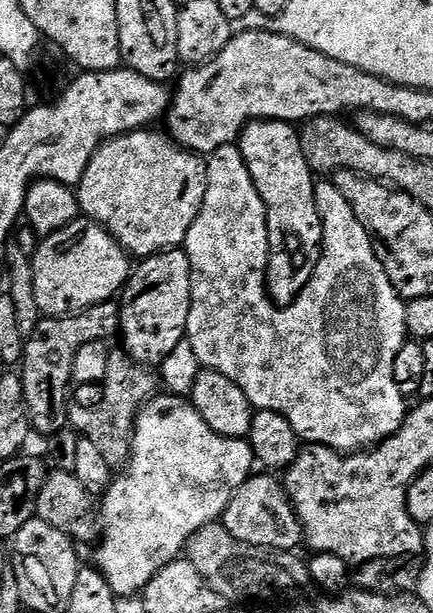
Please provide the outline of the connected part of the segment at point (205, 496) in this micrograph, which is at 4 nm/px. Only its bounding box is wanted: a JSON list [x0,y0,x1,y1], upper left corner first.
[94,392,256,596]

